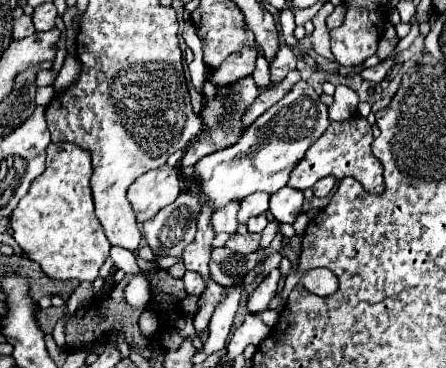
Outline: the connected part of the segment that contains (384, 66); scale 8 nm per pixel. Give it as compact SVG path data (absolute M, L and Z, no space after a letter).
M392 55L392 57L388 57L388 59L380 61L376 67L364 69L364 71L362 71L362 77L364 77L366 81L380 83L380 81L386 77L386 73L388 73L390 69L394 69L394 67L396 67L396 55Z

